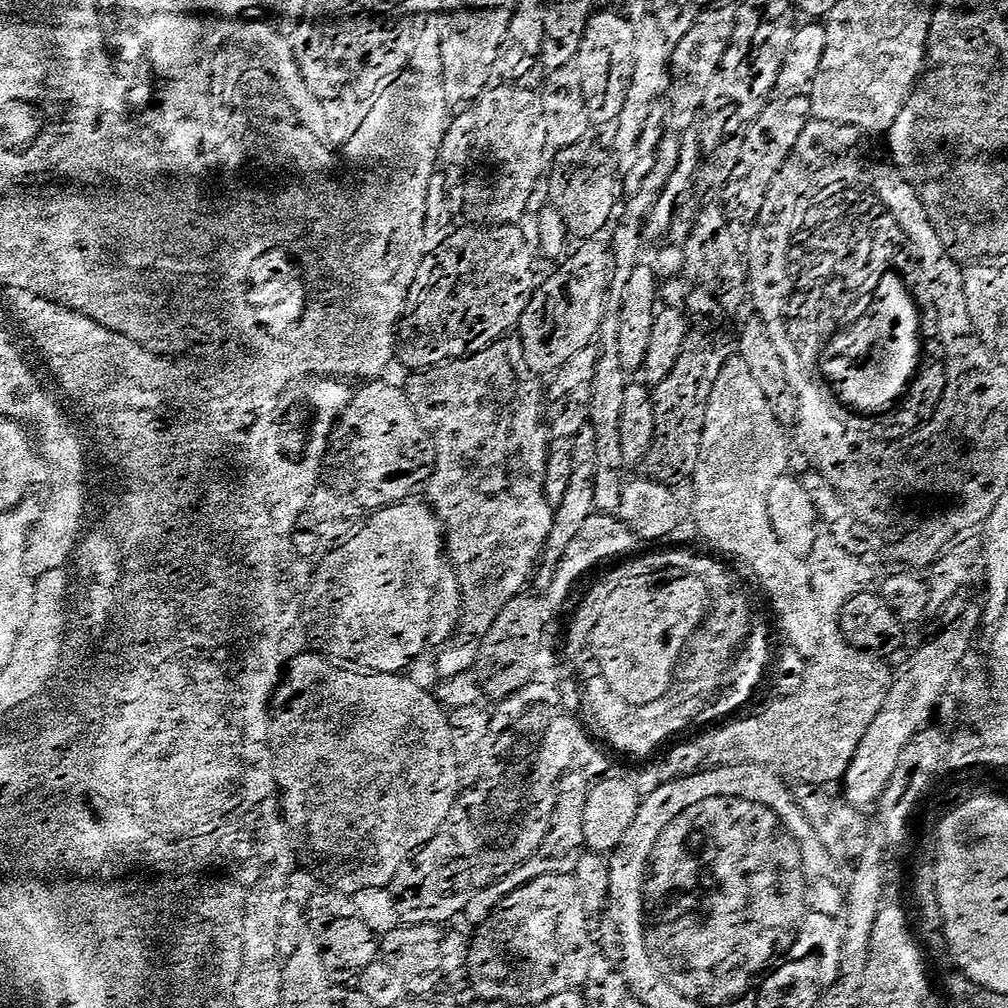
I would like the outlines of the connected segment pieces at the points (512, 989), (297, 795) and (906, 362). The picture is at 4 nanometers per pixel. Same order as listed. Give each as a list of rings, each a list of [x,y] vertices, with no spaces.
[[[547,872],[522,882],[522,886],[518,886],[506,893],[496,903],[494,910],[490,910],[490,914],[486,914],[486,918],[482,918],[477,924],[471,925],[470,931],[472,933],[467,933],[466,936],[468,953],[470,954],[470,978],[472,979],[472,988],[477,997],[487,998],[488,1000],[505,1000],[506,1002],[514,1002],[516,1005],[522,1006],[526,1002],[545,1000],[551,996],[556,996],[559,992],[571,992],[579,989],[584,983],[584,975],[588,969],[586,918],[582,910],[582,894],[578,894],[578,882],[574,882],[571,872]]]
[[[315,654],[296,656],[284,668],[284,684],[292,695],[292,701],[283,708],[276,704],[272,708],[272,721],[264,724],[264,757],[268,760],[271,779],[279,796],[281,818],[284,826],[284,840],[288,843],[289,857],[302,855],[307,860],[307,872],[312,880],[337,888],[339,892],[351,894],[366,886],[383,885],[408,853],[424,844],[440,829],[440,824],[452,808],[457,791],[454,762],[450,750],[450,734],[446,730],[444,712],[428,696],[411,688],[404,680],[395,680],[395,675],[380,670],[357,670],[339,662],[333,662]]]
[[[884,276],[876,284],[876,289],[873,290],[873,300],[869,302],[865,308],[860,308],[848,321],[844,324],[844,329],[835,336],[835,334],[829,334],[824,337],[822,341],[822,347],[818,352],[818,368],[819,371],[824,371],[828,375],[828,384],[837,392],[838,395],[844,399],[845,405],[851,406],[856,410],[884,410],[889,407],[893,402],[900,399],[902,393],[905,391],[906,385],[909,383],[910,377],[914,371],[914,365],[918,359],[918,353],[922,347],[922,328],[918,323],[918,304],[914,299],[913,293],[910,288],[907,288],[902,281],[899,280],[901,277],[896,276]]]

